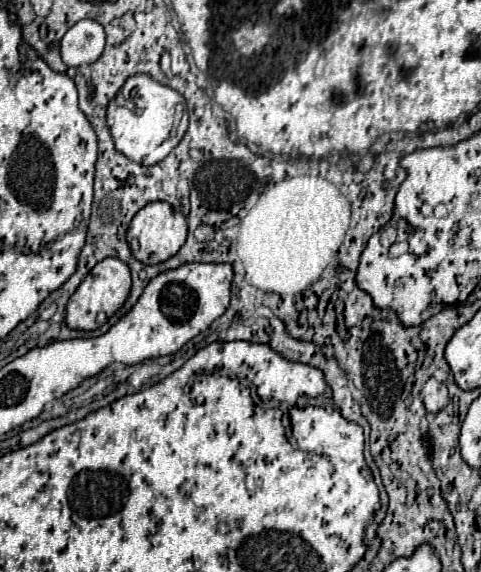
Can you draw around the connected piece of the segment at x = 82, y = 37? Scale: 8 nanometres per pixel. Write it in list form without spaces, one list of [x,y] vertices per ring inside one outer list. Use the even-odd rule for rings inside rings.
[[[95,19],[77,21],[61,39],[61,59],[69,67],[89,65],[99,59],[105,47],[103,27]]]

